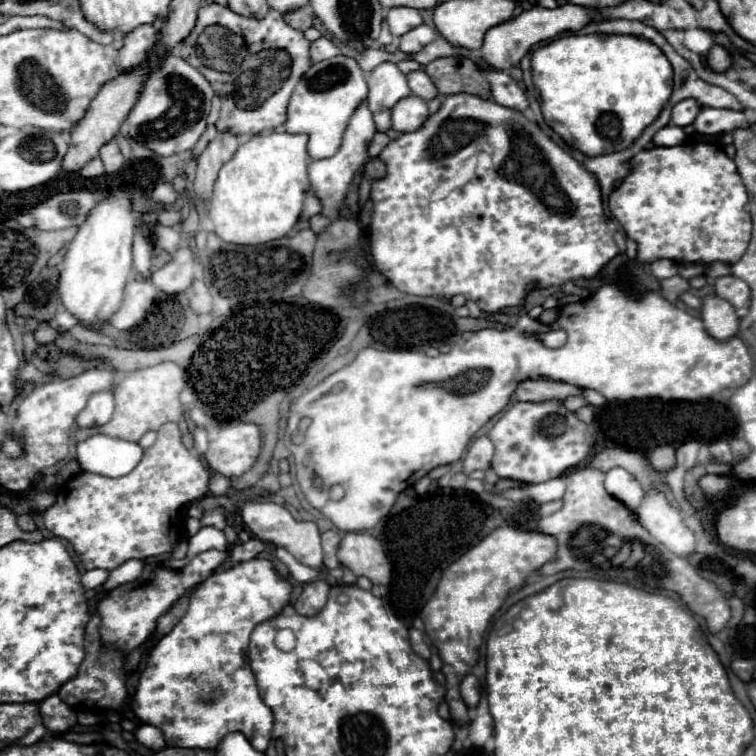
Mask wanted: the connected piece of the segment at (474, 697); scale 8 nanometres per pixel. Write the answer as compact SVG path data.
M467 674L461 682L461 696L465 700L465 704L469 708L475 708L477 702L479 702L479 696L481 696L481 686L479 686L479 680L473 676L473 674Z

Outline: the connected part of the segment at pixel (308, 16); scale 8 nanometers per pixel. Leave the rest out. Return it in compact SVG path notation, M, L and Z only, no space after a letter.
M307 4L307 6L303 6L303 8L295 10L295 12L285 14L285 20L287 20L287 24L291 24L295 30L305 32L307 28L313 26L313 10L311 10L311 6Z

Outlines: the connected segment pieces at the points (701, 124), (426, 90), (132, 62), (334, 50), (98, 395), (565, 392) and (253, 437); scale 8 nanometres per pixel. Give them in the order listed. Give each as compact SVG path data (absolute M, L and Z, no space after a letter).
M701 108L693 126L699 134L725 134L725 132L733 132L735 128L745 128L749 126L749 122L745 120L743 112L721 110L721 108Z
M415 70L415 72L407 74L407 80L409 80L409 88L415 96L419 96L423 100L433 100L439 96L437 88L431 84L431 78L425 72Z
M143 24L143 26L135 28L133 32L129 32L125 36L123 48L117 52L119 70L133 72L133 70L141 68L147 62L149 52L153 52L155 44L157 44L157 34L151 24Z
M319 38L311 44L311 60L313 62L321 62L321 60L327 60L327 58L333 58L337 56L341 50L339 50L339 44L333 42L331 38Z
M103 390L103 392L95 392L87 406L79 412L77 416L77 426L99 426L99 424L107 424L107 420L111 420L113 416L113 392L111 390Z
M537 378L519 382L515 390L515 398L525 402L543 402L551 398L565 400L567 396L579 396L579 394L581 390L577 386L571 386L565 382L553 382L553 380L537 380Z
M241 420L225 422L215 440L211 440L205 460L213 472L227 478L241 476L251 468L261 450L261 436L255 424Z

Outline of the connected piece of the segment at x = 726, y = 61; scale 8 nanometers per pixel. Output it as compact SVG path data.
M715 44L715 46L709 50L709 54L707 54L707 64L709 64L709 68L715 70L715 72L727 72L727 70L733 66L733 58L731 58L731 54L727 52L727 48Z

